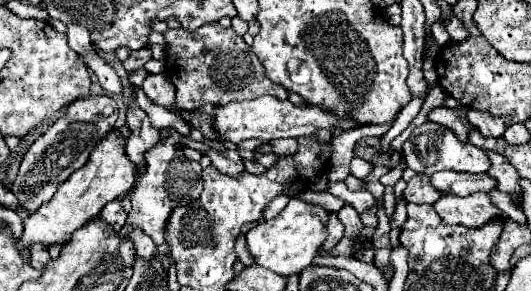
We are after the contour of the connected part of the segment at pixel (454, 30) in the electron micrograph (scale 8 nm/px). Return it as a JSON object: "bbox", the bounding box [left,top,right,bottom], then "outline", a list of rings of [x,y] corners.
{"bbox":[444,17,466,41],"outline":[[[448,17],[448,23],[444,23],[446,25],[446,31],[448,31],[448,35],[454,39],[454,41],[460,41],[460,39],[466,39],[466,29],[464,29],[464,25],[462,25],[462,21],[458,19],[458,17]]]}

